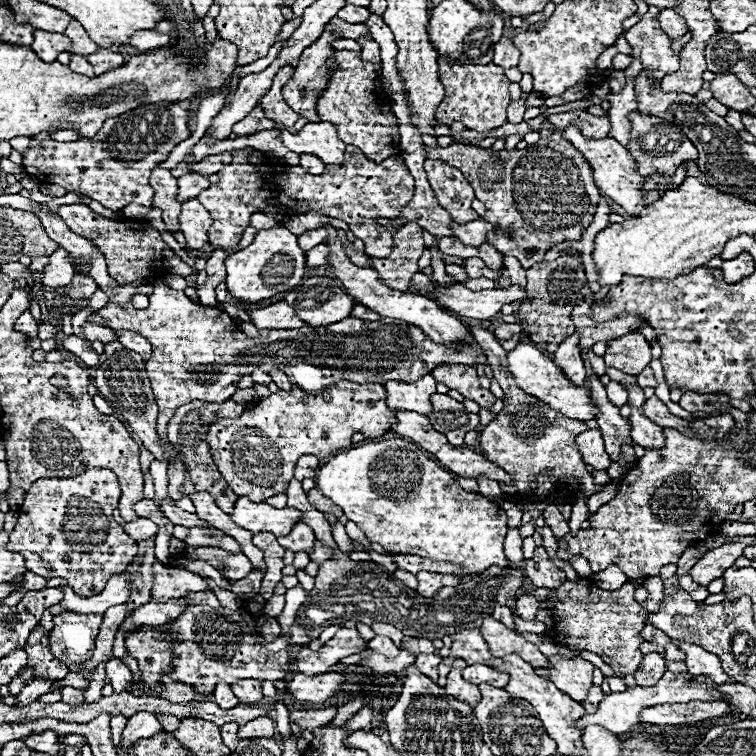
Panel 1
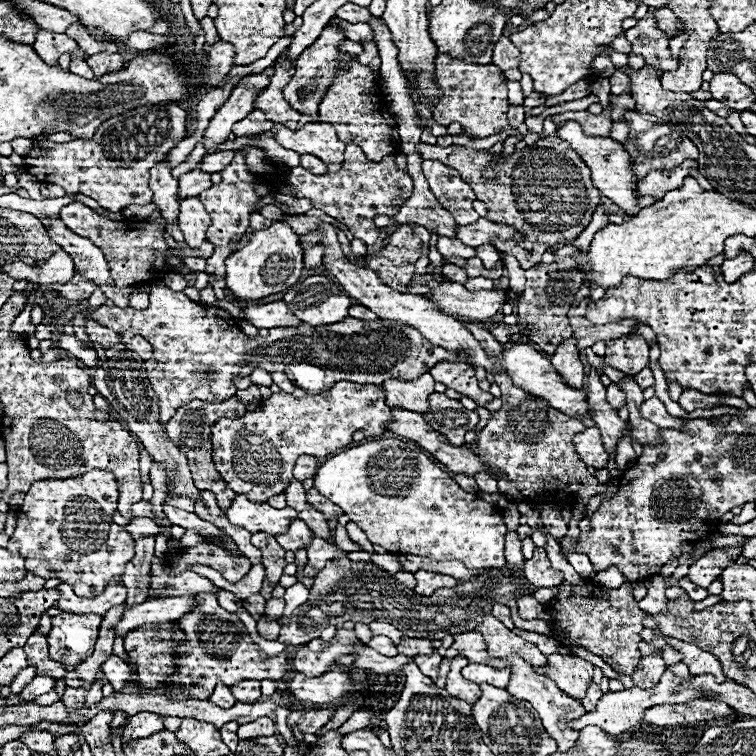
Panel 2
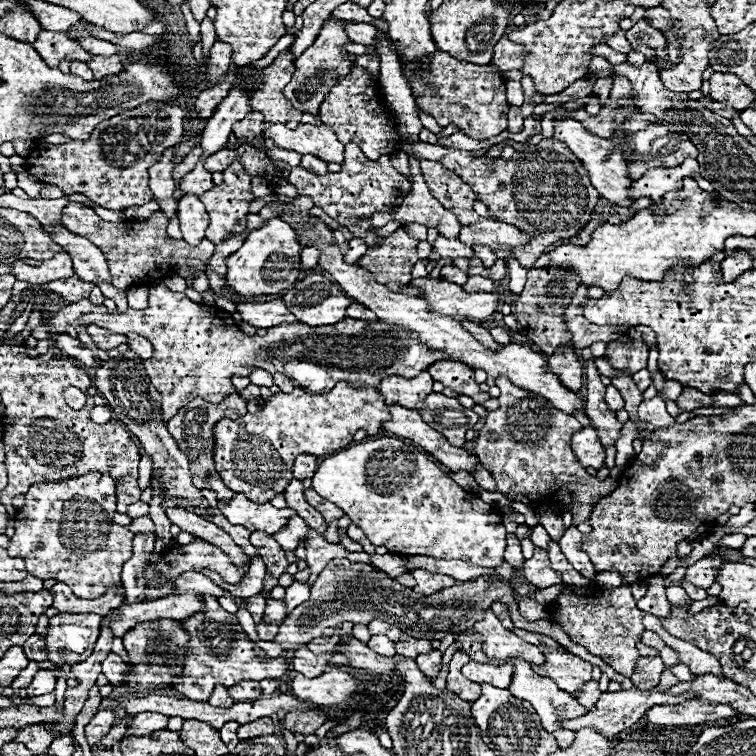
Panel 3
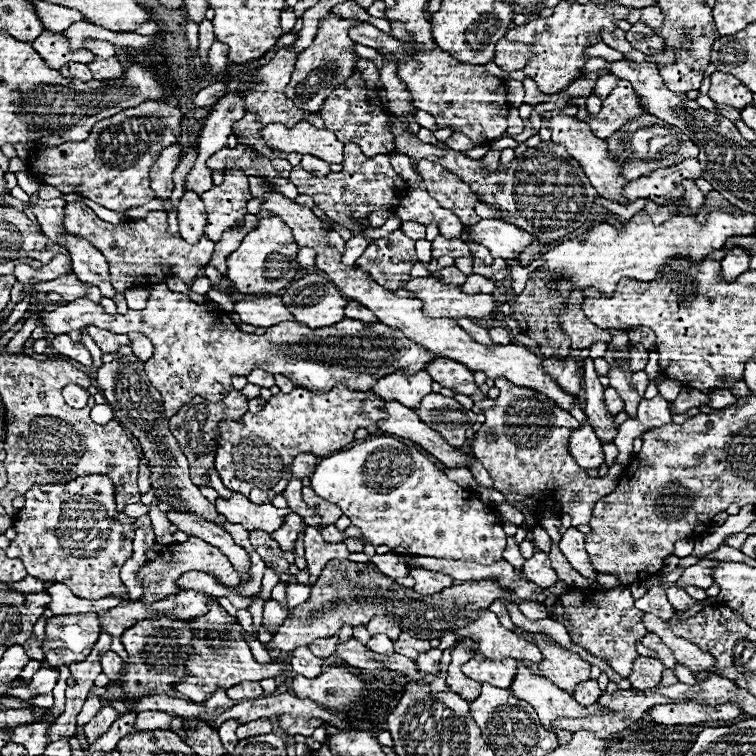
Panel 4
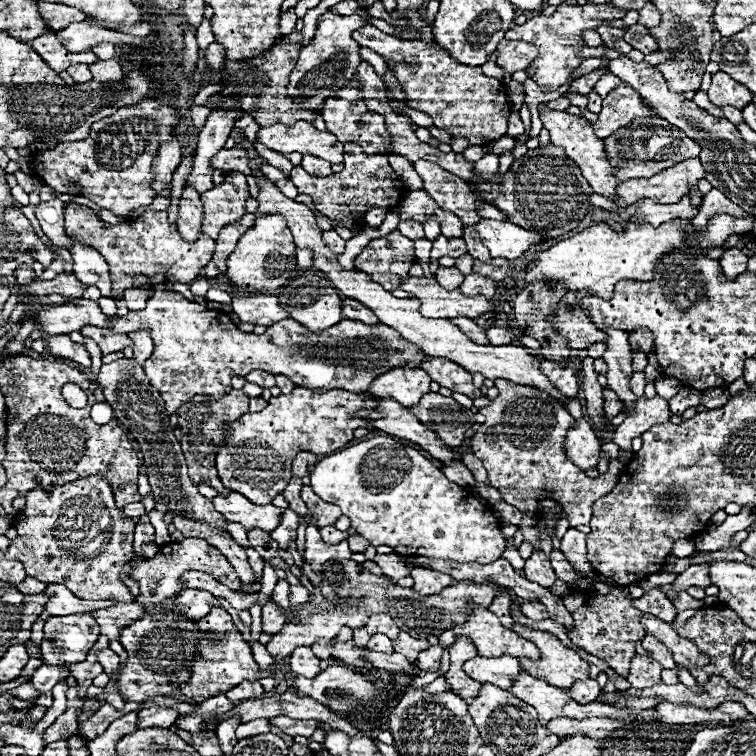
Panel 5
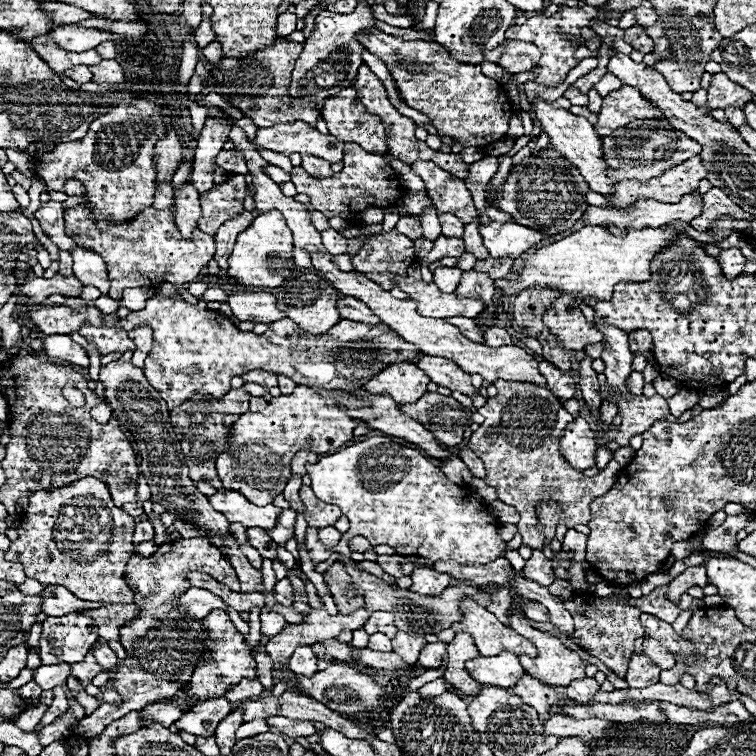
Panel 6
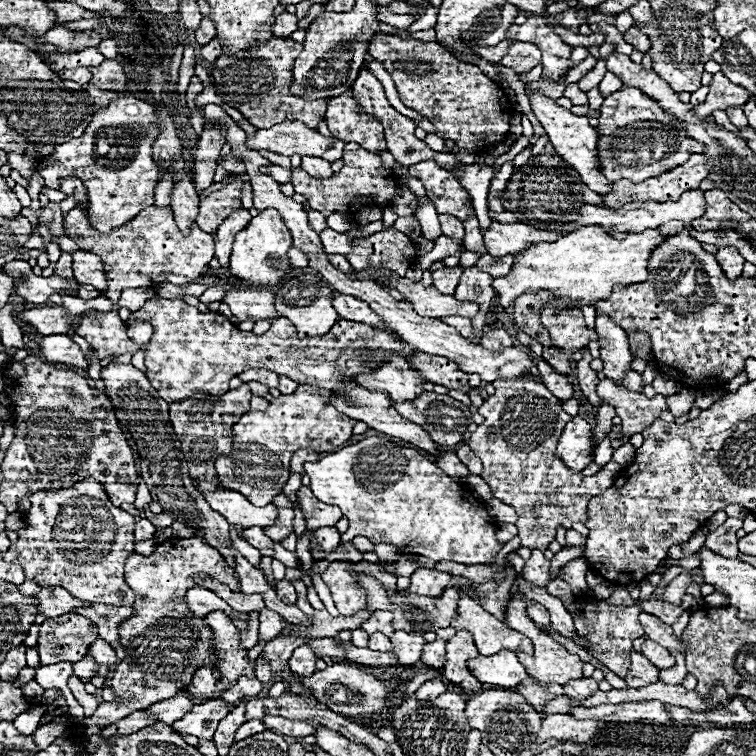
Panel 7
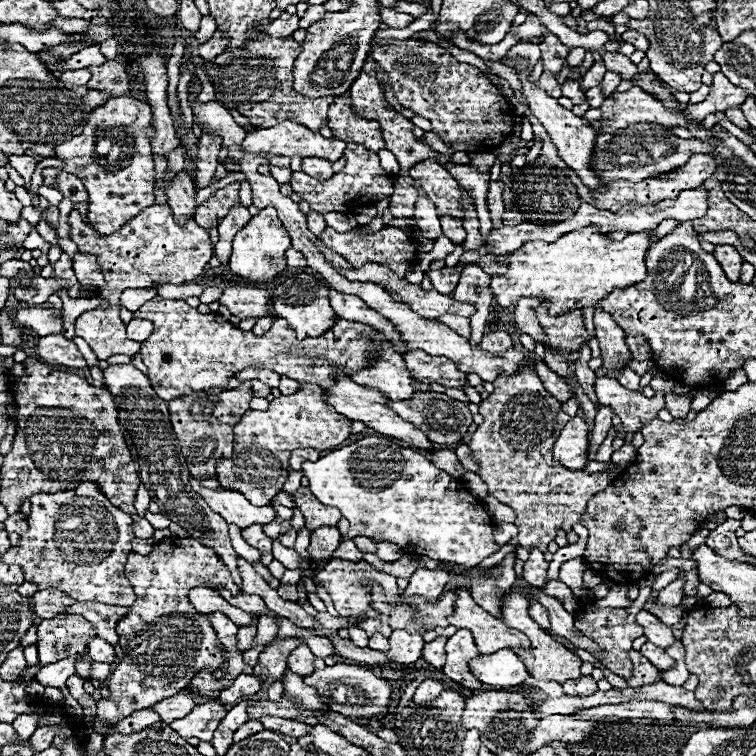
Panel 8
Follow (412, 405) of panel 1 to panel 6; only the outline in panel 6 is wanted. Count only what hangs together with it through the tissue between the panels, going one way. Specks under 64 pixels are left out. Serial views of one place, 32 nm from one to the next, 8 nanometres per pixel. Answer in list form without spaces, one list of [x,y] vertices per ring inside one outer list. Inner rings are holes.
[[[400,362],[370,378],[366,390],[370,394],[390,396],[398,404],[414,404],[424,392],[428,392],[428,384],[430,378],[420,368],[408,362]]]

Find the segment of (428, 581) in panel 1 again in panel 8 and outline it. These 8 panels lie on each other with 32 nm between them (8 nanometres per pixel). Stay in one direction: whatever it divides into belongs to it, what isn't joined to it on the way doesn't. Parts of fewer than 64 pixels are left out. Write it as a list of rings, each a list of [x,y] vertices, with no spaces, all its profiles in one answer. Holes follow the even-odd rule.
[[[418,568],[410,576],[410,586],[404,590],[404,596],[424,596],[428,600],[438,600],[444,592],[444,586],[448,584],[450,574],[442,570],[428,570]]]

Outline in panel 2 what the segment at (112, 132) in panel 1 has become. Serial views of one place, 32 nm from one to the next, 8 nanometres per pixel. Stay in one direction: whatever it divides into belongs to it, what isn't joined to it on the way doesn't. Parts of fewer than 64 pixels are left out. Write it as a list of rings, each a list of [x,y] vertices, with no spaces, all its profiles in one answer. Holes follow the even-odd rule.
[[[160,102],[108,118],[90,140],[58,144],[50,142],[48,136],[36,136],[32,138],[30,152],[24,156],[24,168],[40,182],[58,184],[70,194],[90,196],[110,212],[122,212],[130,204],[144,206],[152,202],[152,190],[148,186],[150,168],[162,162],[166,152],[186,138],[186,120],[186,110]]]

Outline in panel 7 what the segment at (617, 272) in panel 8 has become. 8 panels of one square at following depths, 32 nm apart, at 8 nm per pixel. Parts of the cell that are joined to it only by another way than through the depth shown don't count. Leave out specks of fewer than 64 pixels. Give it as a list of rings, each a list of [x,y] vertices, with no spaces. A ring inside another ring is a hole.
[[[584,226],[556,242],[540,242],[516,254],[510,274],[496,278],[492,286],[498,292],[502,306],[510,306],[522,292],[538,290],[550,290],[556,298],[570,298],[570,306],[592,306],[598,300],[608,300],[614,284],[646,282],[652,250],[666,238],[668,234],[648,228],[616,240],[600,226]]]

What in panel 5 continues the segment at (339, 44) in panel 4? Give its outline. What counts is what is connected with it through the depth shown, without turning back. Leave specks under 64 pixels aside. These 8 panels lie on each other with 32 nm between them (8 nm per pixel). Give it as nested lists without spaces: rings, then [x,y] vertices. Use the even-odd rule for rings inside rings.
[[[326,12],[318,20],[318,30],[312,38],[312,42],[302,48],[296,68],[290,74],[290,84],[286,88],[286,94],[292,98],[304,98],[306,102],[298,102],[300,108],[306,110],[320,110],[324,100],[334,94],[334,88],[342,88],[346,80],[352,80],[356,74],[356,68],[360,64],[360,54],[358,54],[358,44],[352,40],[350,32],[354,28],[360,28],[362,24],[368,24],[366,18],[360,14],[356,16],[336,16],[332,12]]]

